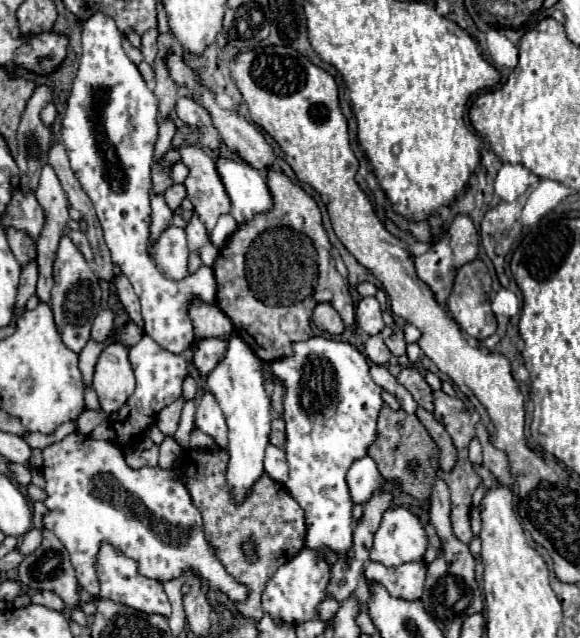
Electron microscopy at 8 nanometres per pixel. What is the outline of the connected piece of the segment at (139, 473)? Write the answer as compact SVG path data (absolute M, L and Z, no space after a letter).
M74 432L60 442L54 442L42 448L42 476L46 480L46 500L44 506L48 512L42 516L42 528L52 530L66 550L72 556L74 570L80 586L92 596L98 596L98 578L94 570L94 554L98 552L98 544L102 540L116 544L126 556L138 560L142 574L160 582L168 582L180 578L184 572L190 572L200 578L204 588L222 592L230 602L240 604L248 598L248 586L238 582L232 574L226 572L222 562L218 560L212 544L206 540L202 516L194 508L186 486L178 480L176 470L162 468L130 468L124 460L122 450L106 440L96 440L88 434Z

